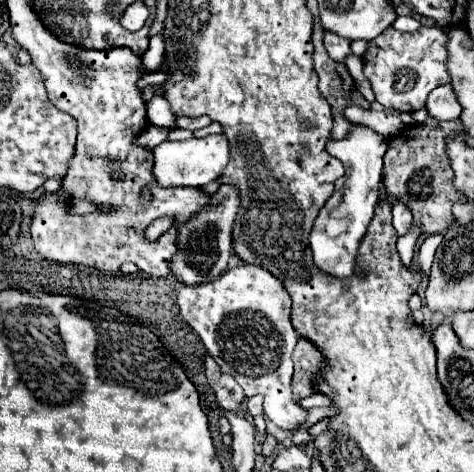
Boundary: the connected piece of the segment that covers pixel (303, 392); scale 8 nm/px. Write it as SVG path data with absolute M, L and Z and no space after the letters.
M302 336L296 344L292 360L294 360L292 394L294 394L294 402L300 402L302 398L308 398L318 392L314 380L320 376L318 370L322 370L326 366L326 360L324 360L322 352L318 350L318 346Z

